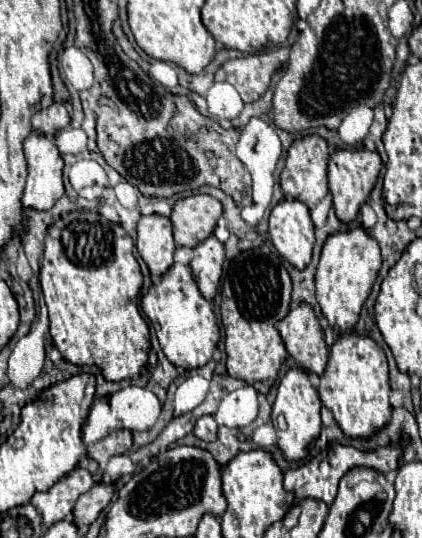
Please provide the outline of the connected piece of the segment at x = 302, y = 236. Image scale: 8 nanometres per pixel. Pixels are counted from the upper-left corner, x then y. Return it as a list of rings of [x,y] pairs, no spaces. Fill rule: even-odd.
[[[282,200],[270,212],[270,238],[276,250],[296,268],[306,268],[312,258],[314,224],[308,206],[300,200]]]

